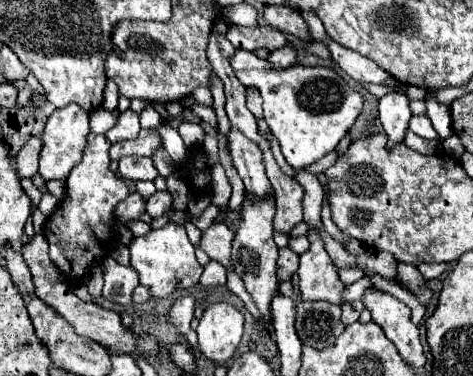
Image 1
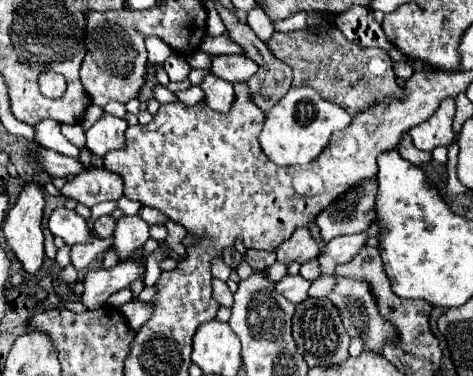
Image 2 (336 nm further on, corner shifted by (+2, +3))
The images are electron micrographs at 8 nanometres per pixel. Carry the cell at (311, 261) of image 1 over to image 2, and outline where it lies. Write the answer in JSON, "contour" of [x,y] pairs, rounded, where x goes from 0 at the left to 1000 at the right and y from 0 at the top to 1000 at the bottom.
{"contour":[[[624,729],[624,734],[598,734],[586,755],[581,755],[581,777],[590,777],[594,787],[603,787],[607,798],[615,798],[619,809],[632,809],[636,798],[649,793],[649,771],[653,771],[658,750],[645,745],[641,734]]]}

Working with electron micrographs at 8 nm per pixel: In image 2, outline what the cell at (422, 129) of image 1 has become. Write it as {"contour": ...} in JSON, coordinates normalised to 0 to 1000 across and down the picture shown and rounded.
{"contour":[[[941,261],[907,319],[899,319],[865,346],[873,383],[886,399],[903,399],[903,404],[915,404],[924,388],[949,394],[953,378],[962,372],[958,309],[962,309],[962,271],[958,271],[958,261]]]}

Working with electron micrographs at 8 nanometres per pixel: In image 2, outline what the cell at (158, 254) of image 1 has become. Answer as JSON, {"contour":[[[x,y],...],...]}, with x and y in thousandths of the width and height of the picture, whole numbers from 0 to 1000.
{"contour":[[[268,691],[239,713],[192,718],[175,739],[171,803],[184,824],[214,819],[235,782],[243,782],[256,766],[277,761],[285,739],[302,739],[302,734],[307,734],[307,713],[281,691]]]}

